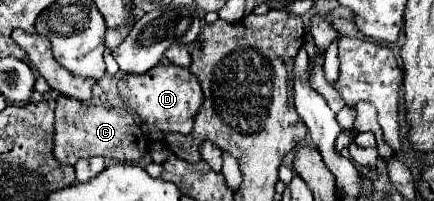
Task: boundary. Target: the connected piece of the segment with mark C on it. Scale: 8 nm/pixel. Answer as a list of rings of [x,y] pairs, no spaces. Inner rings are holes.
[[[56,98],[56,132],[52,156],[60,164],[76,164],[80,158],[102,156],[114,162],[138,162],[148,152],[148,138],[138,128],[134,116],[124,108],[86,106],[76,98]]]

